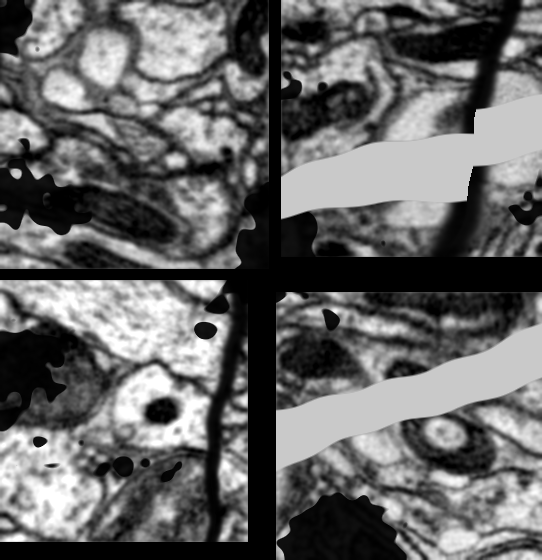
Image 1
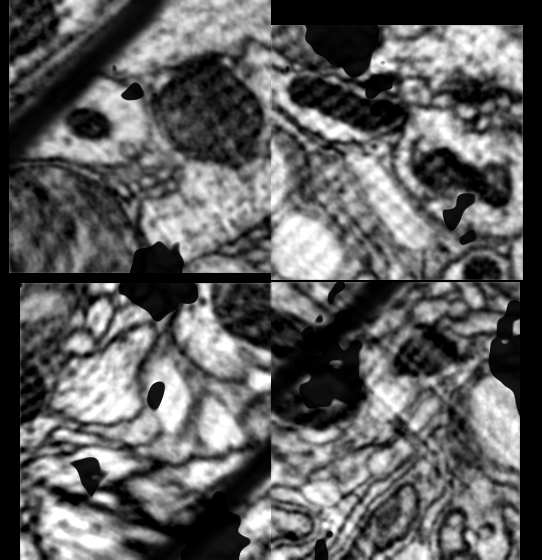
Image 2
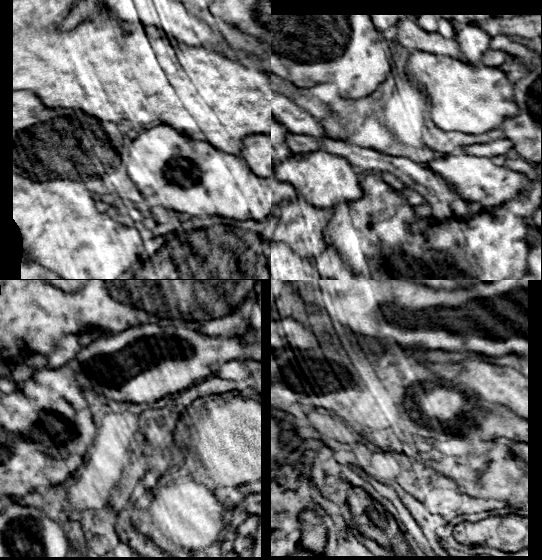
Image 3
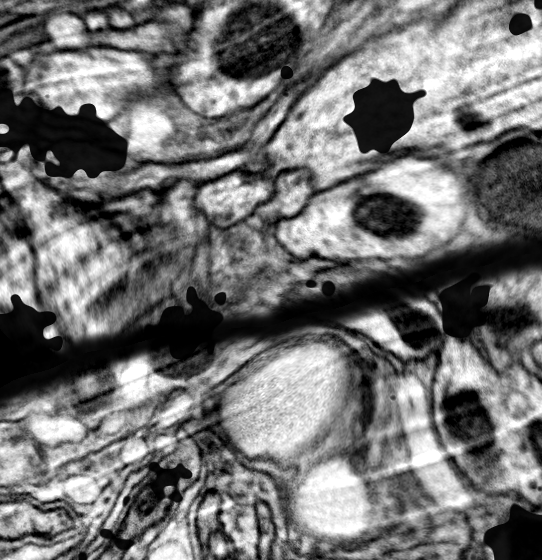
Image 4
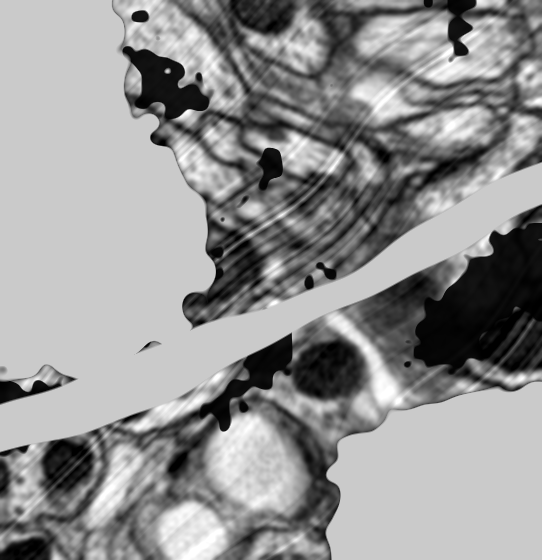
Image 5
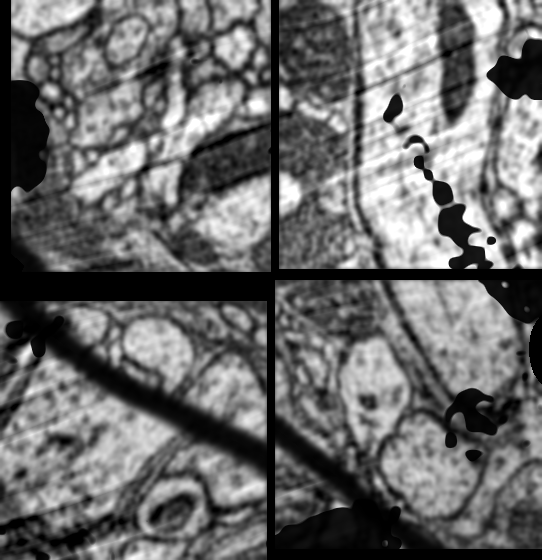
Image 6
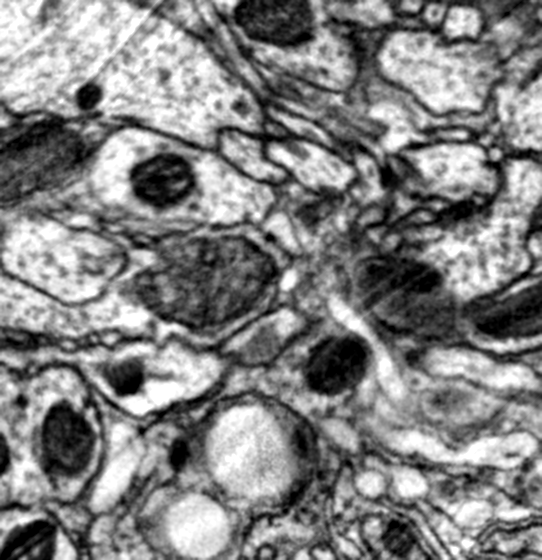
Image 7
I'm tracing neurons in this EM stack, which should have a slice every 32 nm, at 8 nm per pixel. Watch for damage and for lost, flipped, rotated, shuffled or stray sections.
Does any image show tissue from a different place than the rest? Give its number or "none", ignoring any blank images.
6

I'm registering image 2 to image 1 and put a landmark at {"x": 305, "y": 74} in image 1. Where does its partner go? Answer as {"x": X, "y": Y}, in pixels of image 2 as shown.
{"x": 478, "y": 141}

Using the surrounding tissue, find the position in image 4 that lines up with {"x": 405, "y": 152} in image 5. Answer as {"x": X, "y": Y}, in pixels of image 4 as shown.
{"x": 139, "y": 189}

